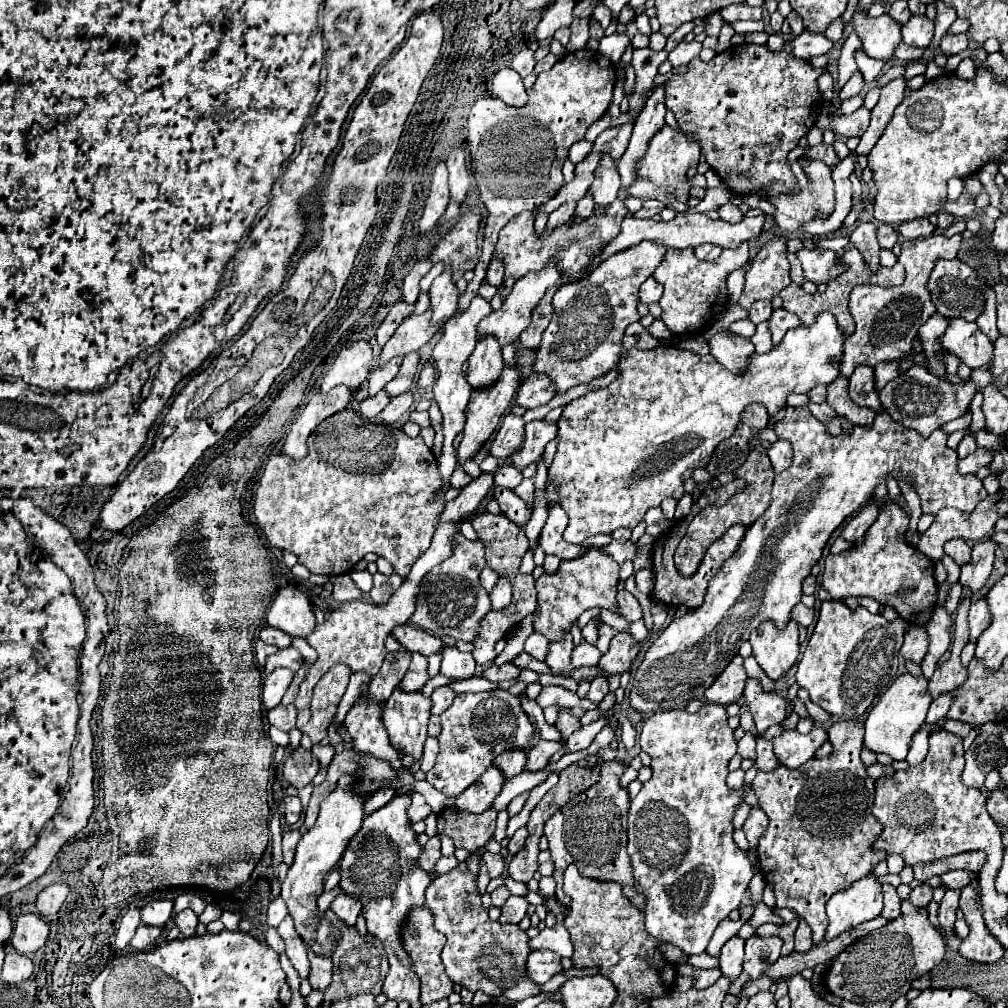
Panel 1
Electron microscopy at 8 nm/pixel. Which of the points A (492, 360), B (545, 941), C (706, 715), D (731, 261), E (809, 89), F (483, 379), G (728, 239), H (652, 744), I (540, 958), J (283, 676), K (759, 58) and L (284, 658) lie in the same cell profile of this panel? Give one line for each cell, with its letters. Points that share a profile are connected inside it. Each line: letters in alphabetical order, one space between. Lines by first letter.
A F
B
C H
D
E K
G
I
J
L

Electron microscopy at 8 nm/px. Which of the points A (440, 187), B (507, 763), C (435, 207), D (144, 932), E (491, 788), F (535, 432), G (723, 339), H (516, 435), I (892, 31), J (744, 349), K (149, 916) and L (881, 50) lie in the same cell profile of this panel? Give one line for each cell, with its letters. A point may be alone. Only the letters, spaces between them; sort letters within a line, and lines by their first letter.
A C
B
D
E
F
G J
H
I L
K

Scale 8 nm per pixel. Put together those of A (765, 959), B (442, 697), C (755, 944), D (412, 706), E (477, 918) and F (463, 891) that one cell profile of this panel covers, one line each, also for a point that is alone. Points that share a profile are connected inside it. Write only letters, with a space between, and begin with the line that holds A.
A C
B
D
E F

